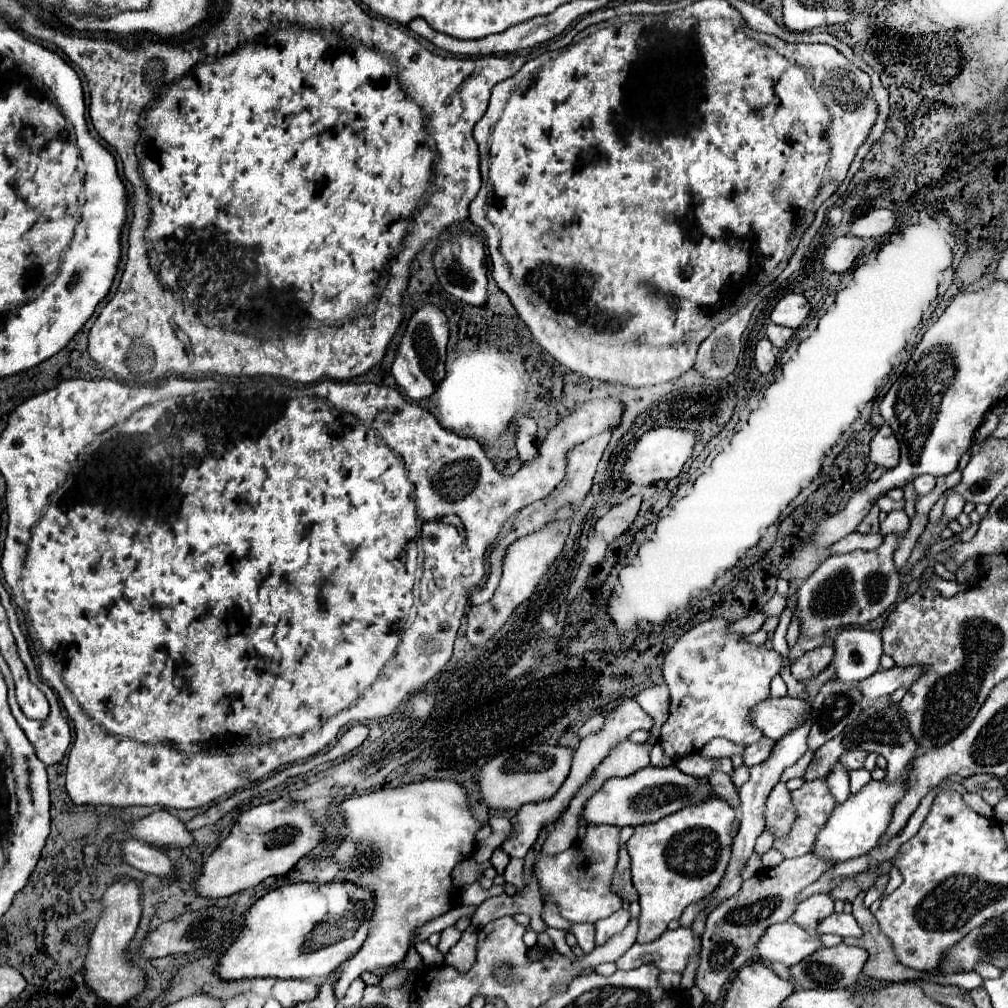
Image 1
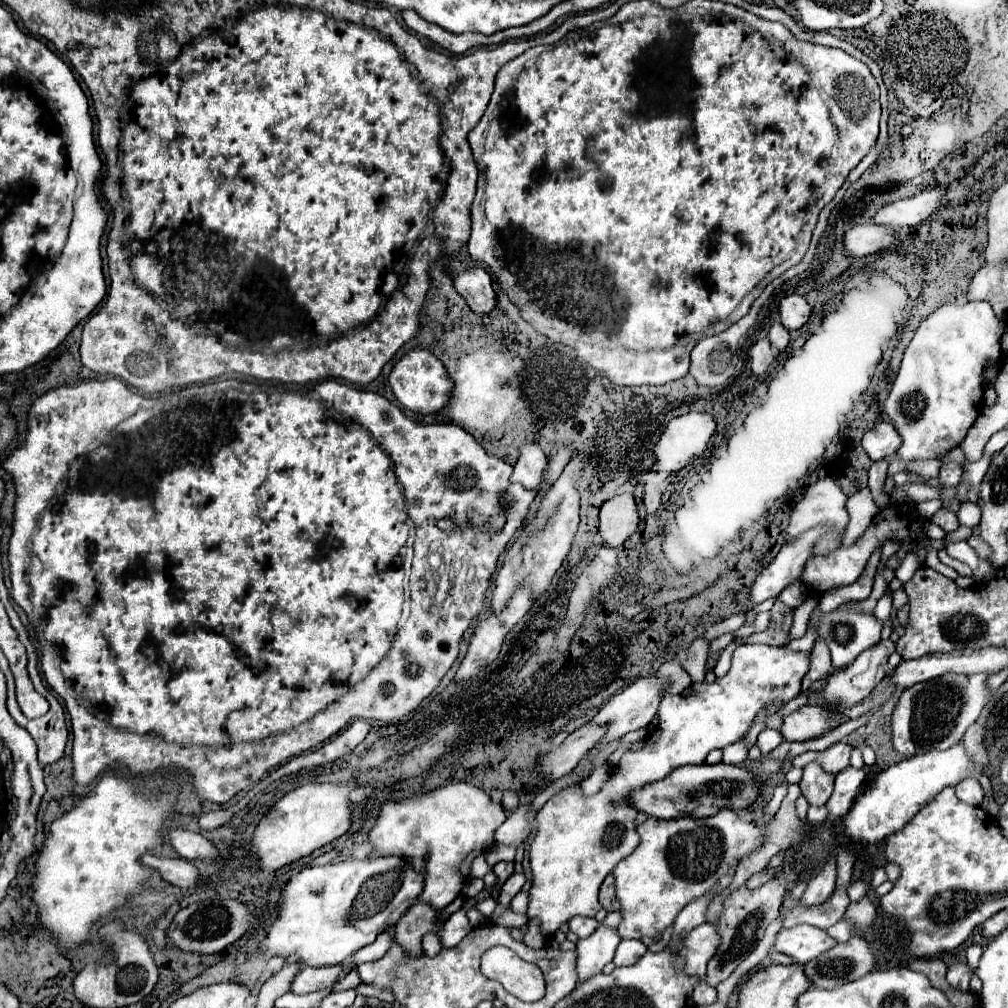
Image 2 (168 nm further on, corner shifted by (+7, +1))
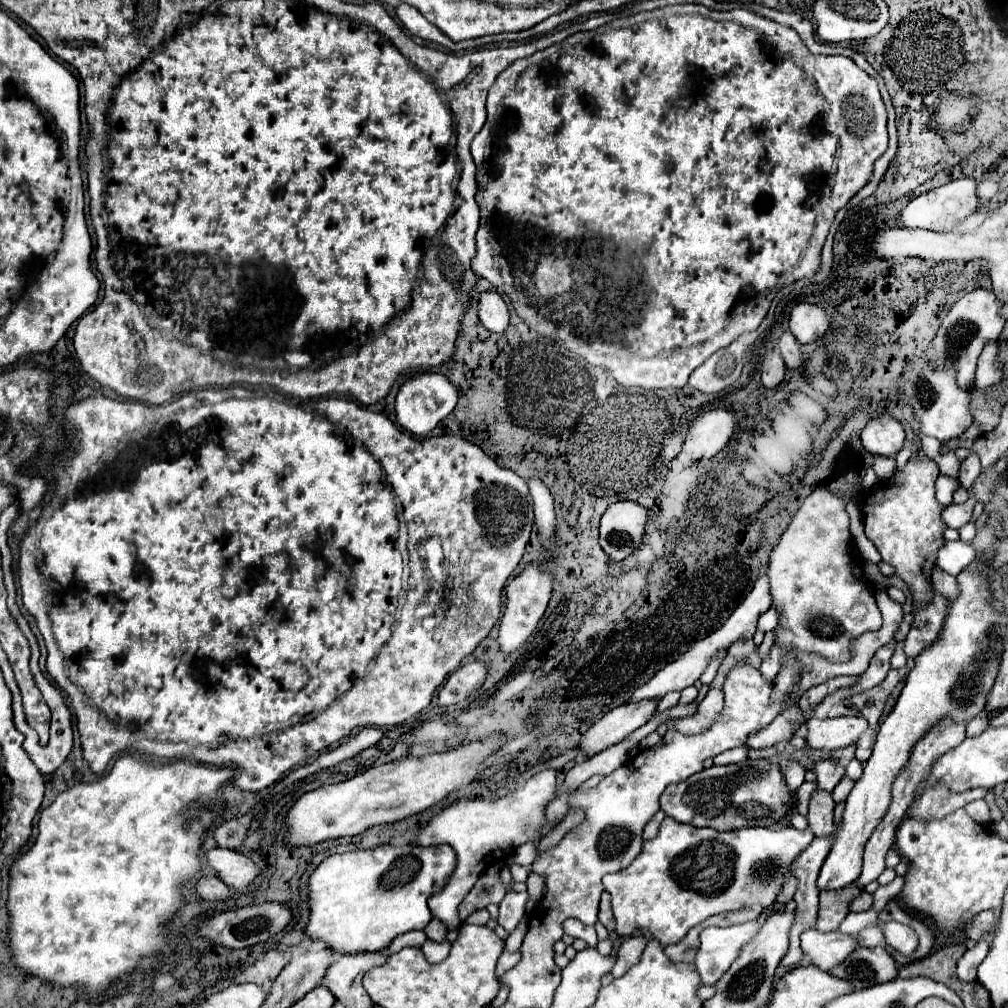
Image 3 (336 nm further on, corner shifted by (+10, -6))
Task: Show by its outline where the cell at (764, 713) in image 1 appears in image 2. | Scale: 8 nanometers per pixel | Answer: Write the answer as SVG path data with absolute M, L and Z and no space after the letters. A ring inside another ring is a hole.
M804 705L784 717L784 725L780 727L780 731L786 741L808 741L822 737L826 731L838 727L842 719L846 721L844 715L832 715L822 707Z

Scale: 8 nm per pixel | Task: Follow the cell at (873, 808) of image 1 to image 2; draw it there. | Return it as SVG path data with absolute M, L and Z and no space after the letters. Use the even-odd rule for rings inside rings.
M956 743L944 751L932 749L928 753L904 759L886 771L878 773L868 789L854 801L852 809L842 819L846 837L852 841L876 843L888 837L890 833L902 829L922 807L926 807L940 791L946 787L956 787L968 777L982 775L982 769L976 769L972 759L966 753L964 743Z

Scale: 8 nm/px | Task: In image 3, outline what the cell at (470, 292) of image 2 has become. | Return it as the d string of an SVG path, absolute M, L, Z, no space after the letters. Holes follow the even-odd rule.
M481 292L477 296L479 322L491 332L503 332L509 324L509 310L497 292Z

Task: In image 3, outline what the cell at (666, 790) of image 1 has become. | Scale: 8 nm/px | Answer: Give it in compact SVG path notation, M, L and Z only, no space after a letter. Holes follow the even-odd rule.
M747 758L741 764L711 766L679 784L669 784L659 798L659 804L661 810L677 822L735 830L745 826L775 826L785 814L789 814L795 798L785 788L781 768L775 760Z

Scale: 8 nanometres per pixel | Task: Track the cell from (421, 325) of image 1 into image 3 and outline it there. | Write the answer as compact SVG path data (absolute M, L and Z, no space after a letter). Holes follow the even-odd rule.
M421 372L407 378L399 386L399 392L395 398L397 422L415 436L427 436L443 418L447 418L453 412L455 404L457 404L457 388L443 374Z

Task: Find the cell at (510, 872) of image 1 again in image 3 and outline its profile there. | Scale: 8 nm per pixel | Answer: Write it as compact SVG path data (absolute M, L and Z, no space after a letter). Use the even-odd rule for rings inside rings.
M507 892L503 902L499 904L499 924L507 930L507 932L513 932L517 922L521 920L523 916L523 908L525 908L525 902L527 902L527 892Z

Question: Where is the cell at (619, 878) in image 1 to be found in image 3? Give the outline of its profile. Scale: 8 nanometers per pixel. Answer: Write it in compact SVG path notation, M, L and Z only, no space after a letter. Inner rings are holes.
M603 892L601 896L601 906L599 906L599 922L609 930L613 932L615 930L615 922L613 922L613 912L611 912L611 898L607 892Z

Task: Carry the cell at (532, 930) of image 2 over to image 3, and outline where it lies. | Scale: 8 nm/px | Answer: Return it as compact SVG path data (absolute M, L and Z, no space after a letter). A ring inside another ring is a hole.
M505 950L505 952L499 956L499 960L497 960L497 976L501 976L507 968L513 968L513 966L519 962L519 956L521 956L519 950L517 950L517 952Z

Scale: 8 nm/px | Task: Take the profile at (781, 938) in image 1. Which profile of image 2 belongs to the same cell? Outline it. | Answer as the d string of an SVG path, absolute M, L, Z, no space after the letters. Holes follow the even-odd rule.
M796 925L792 929L782 929L776 935L774 949L786 955L792 955L792 959L800 965L816 959L824 951L832 949L836 941L818 927L812 925Z

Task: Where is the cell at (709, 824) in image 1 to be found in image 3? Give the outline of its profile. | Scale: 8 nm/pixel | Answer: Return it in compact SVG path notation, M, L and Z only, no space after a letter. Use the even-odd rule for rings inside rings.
M665 818L659 826L659 834L653 840L643 842L641 854L621 872L607 874L603 878L605 890L611 894L613 914L615 914L615 934L629 938L637 930L649 932L661 948L677 944L689 928L701 924L713 914L723 914L751 906L759 902L763 908L769 908L775 902L775 896L783 884L783 876L789 872L793 858L809 846L813 840L811 828L797 830L793 826L781 830L769 830L761 826L739 828L729 832L719 832L715 828L695 828L689 824L679 824L673 818Z

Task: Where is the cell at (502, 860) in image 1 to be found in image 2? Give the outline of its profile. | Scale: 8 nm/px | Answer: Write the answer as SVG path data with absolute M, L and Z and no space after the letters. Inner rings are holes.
M500 861L492 867L492 871L498 875L498 883L504 883L508 879L508 875L514 873L514 863L506 863L506 861Z

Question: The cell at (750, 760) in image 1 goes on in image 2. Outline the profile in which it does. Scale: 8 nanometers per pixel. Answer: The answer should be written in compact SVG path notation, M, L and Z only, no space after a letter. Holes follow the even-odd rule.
M766 729L758 735L758 745L762 749L762 755L768 755L772 749L776 749L780 743L784 741L784 737L780 735L780 731L774 731L774 729Z

